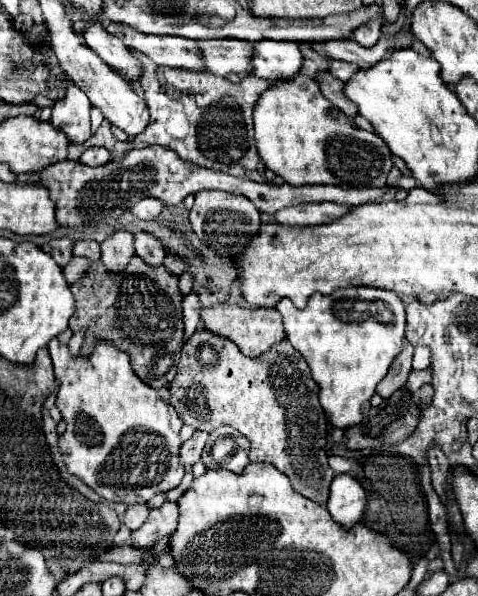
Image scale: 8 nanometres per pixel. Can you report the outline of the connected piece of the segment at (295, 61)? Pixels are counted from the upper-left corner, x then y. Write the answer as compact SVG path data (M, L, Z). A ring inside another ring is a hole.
M261 39L251 41L253 57L251 69L253 75L273 81L273 79L291 79L299 73L303 55L293 41L273 41Z

